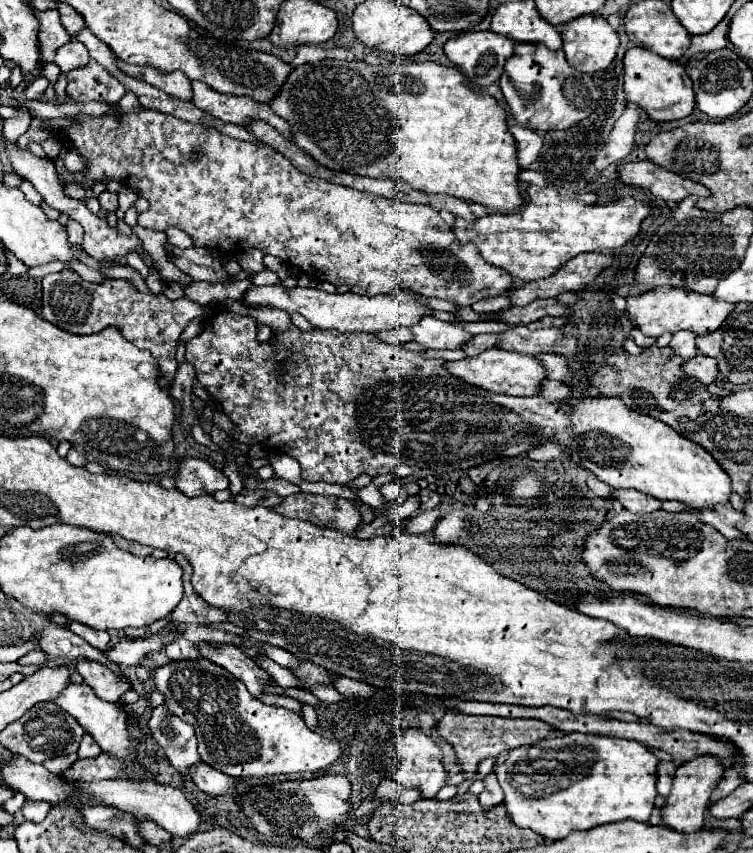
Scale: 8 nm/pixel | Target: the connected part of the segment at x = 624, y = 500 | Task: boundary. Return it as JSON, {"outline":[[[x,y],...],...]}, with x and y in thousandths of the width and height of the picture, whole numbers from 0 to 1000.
{"outline":[[[822,573],[822,576],[814,576],[814,583],[822,585],[830,597],[835,597],[838,601],[846,601],[846,604],[857,604],[857,601],[867,601],[867,599],[878,597],[875,585],[862,583],[846,573]]]}

